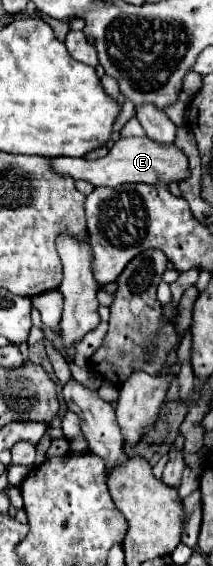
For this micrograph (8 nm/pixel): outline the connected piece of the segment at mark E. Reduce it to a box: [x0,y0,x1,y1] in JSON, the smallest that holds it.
[51,137,191,187]

